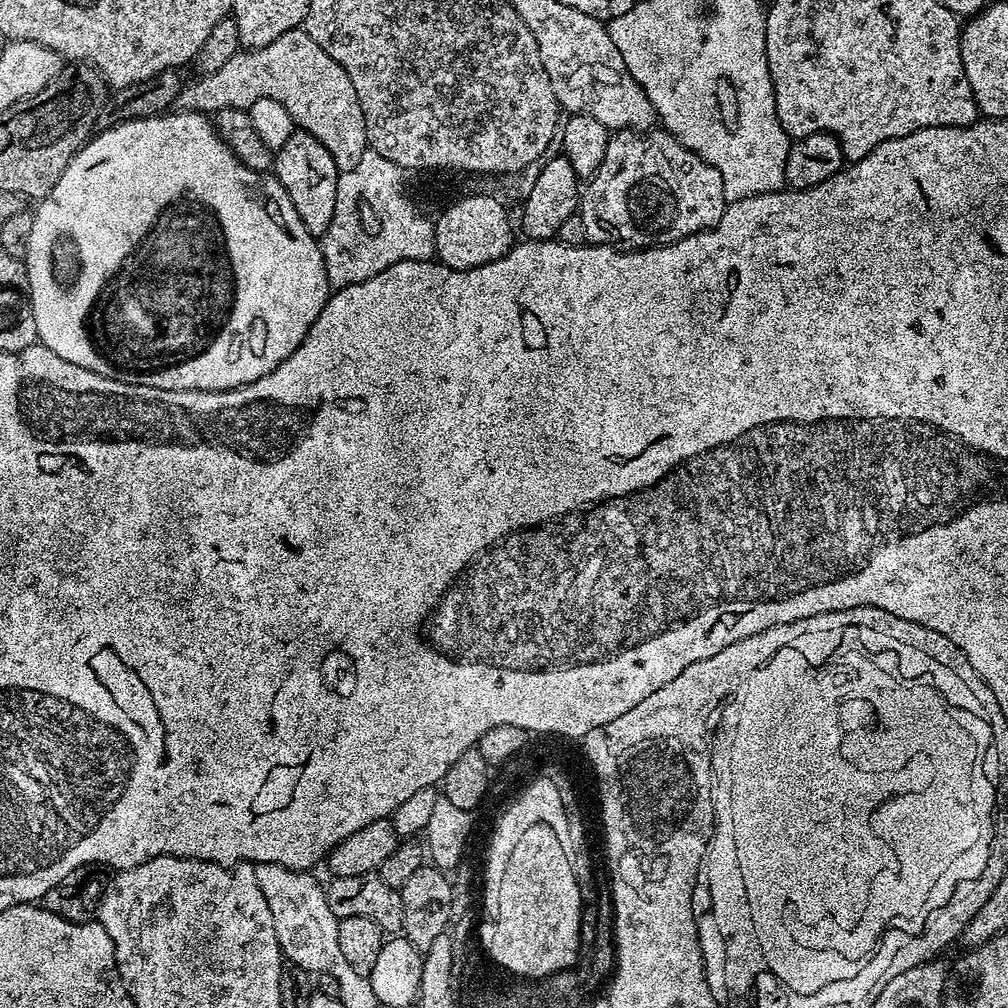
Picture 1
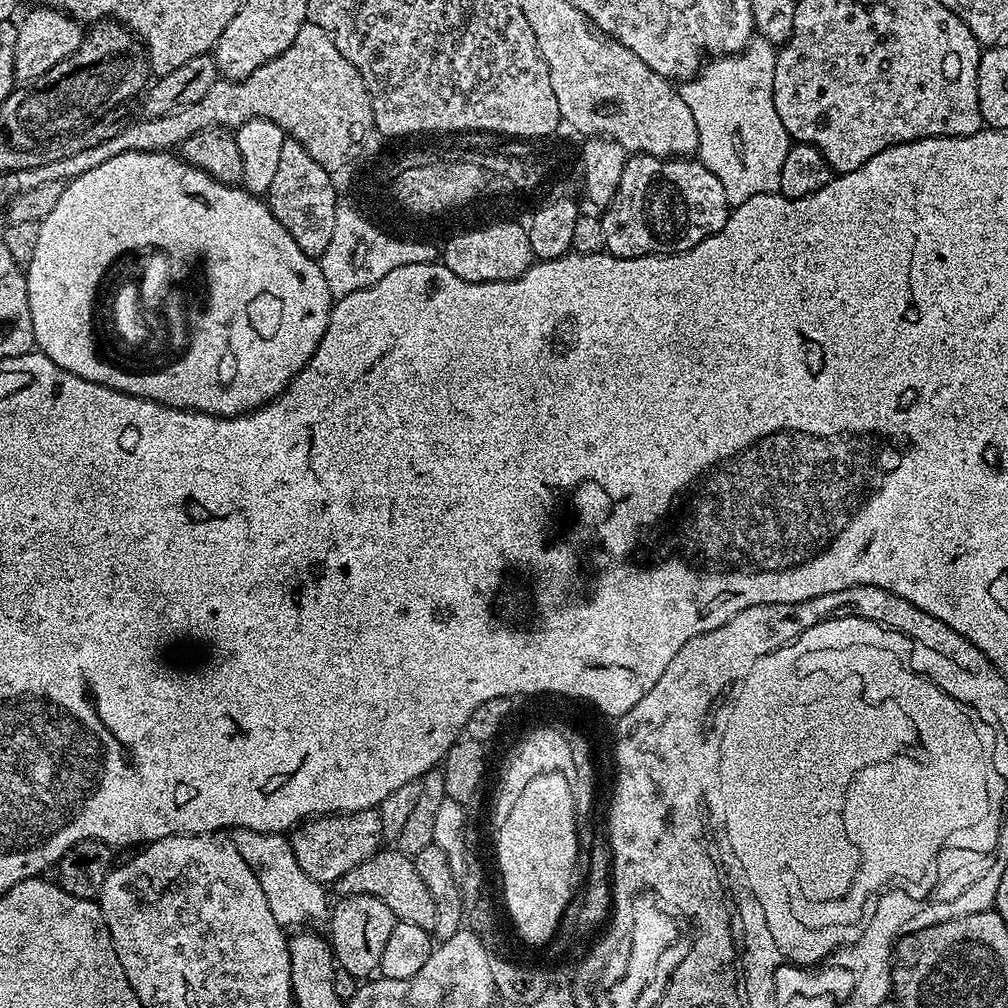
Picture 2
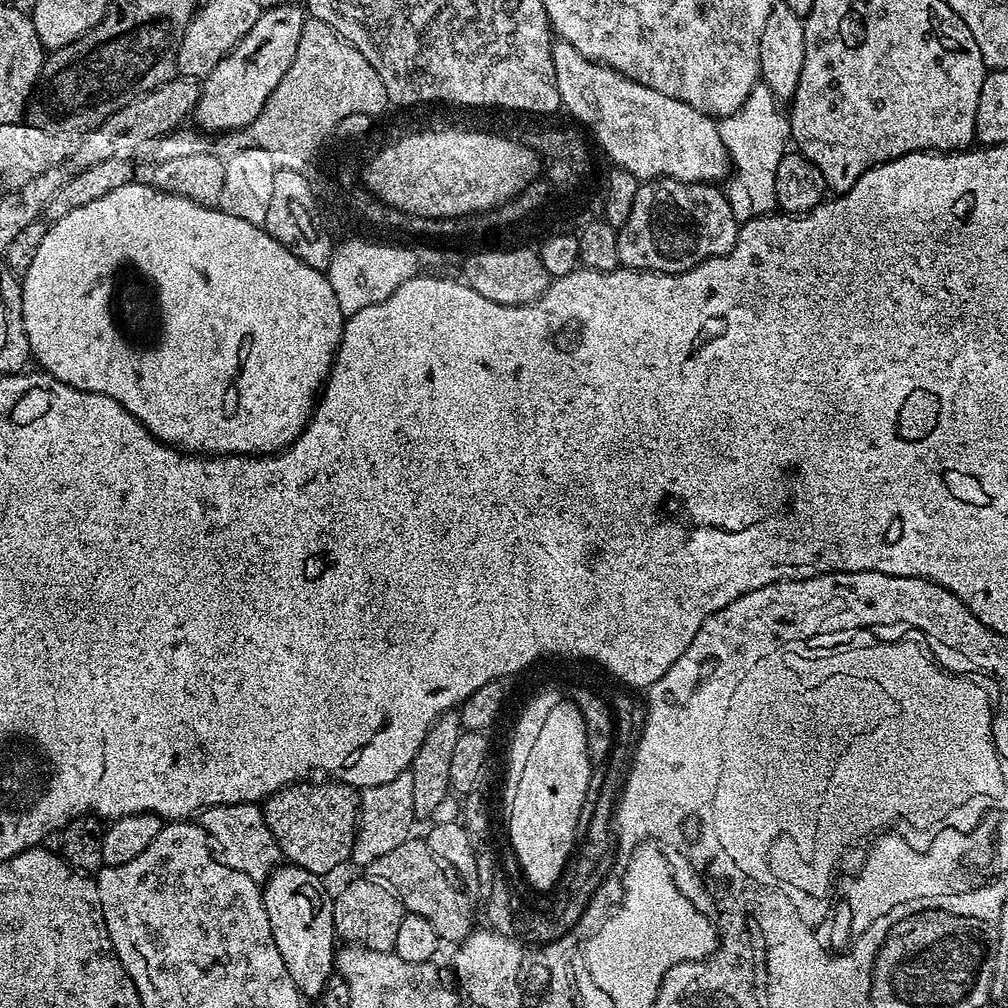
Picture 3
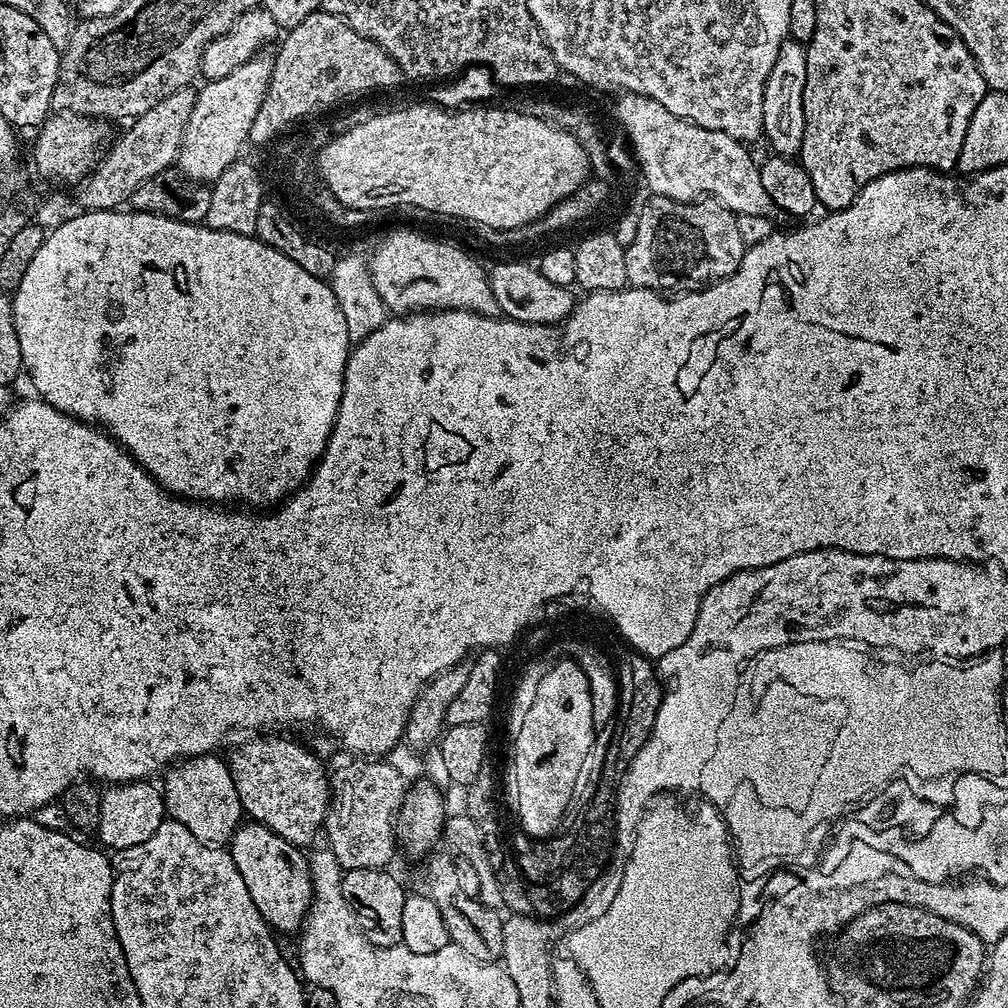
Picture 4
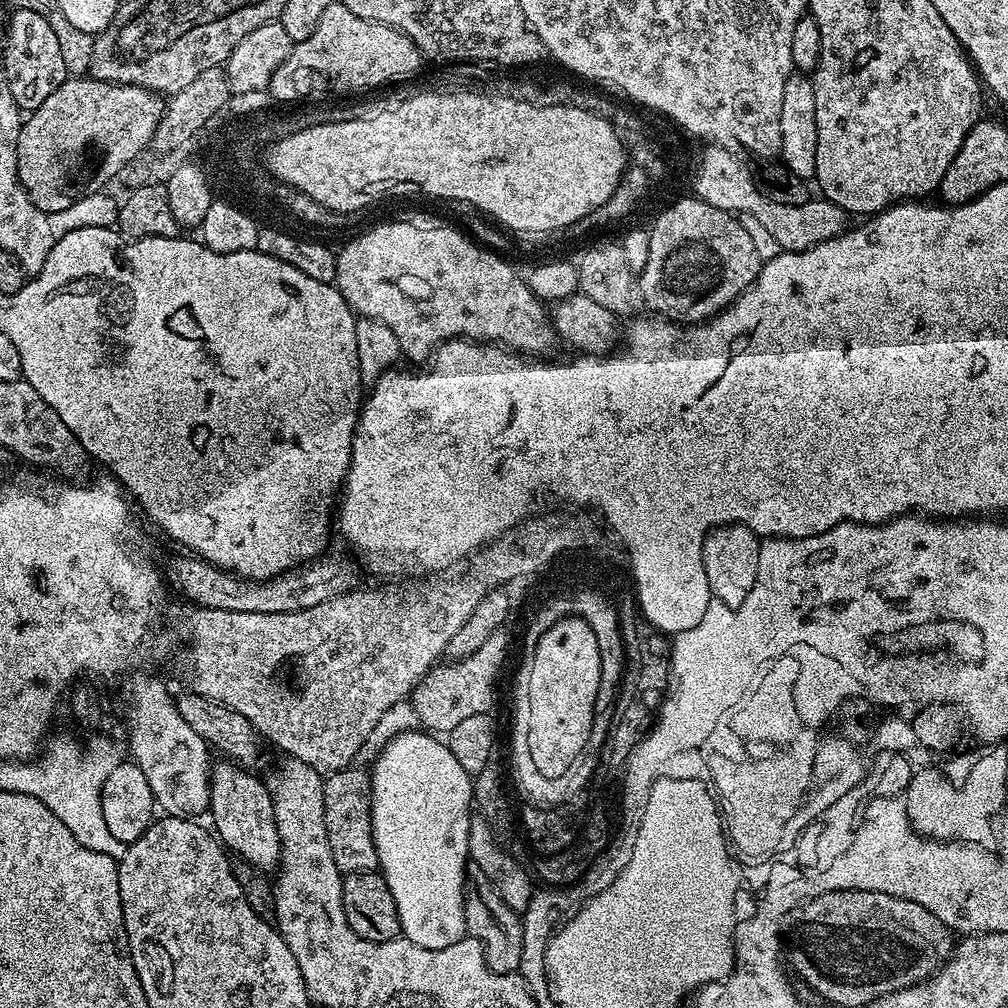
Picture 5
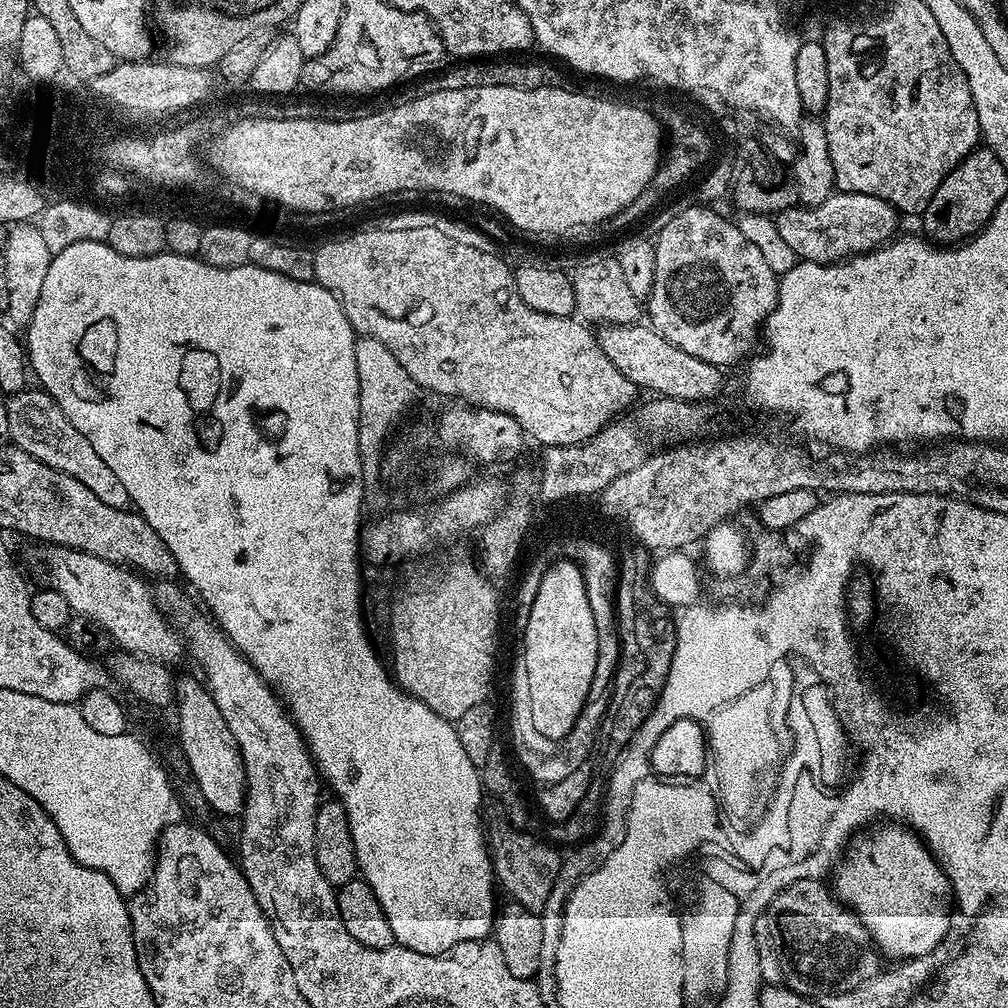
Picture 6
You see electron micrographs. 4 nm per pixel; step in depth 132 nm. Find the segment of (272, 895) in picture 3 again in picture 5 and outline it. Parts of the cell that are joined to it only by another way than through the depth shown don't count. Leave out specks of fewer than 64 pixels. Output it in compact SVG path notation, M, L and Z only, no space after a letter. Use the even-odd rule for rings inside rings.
M227 758L221 761L221 764L216 762L212 765L212 789L208 803L212 816L211 827L221 845L233 857L241 856L250 867L271 873L280 862L280 839L267 783L252 776L256 774L249 769Z

